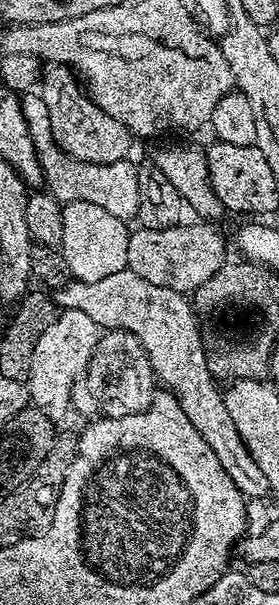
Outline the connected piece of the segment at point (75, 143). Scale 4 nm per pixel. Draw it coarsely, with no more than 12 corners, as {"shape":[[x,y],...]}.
{"shape":[[76,79],[42,83],[53,136],[88,164],[140,161],[142,141]]}

